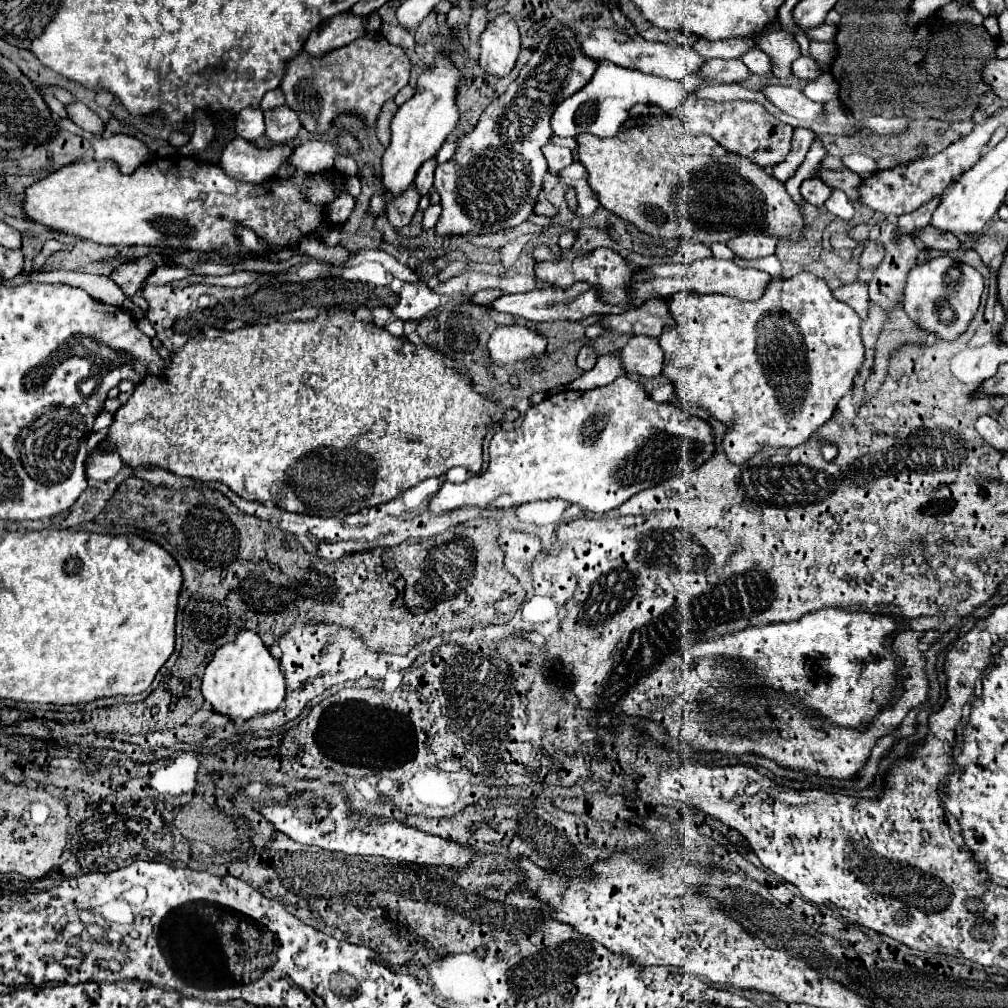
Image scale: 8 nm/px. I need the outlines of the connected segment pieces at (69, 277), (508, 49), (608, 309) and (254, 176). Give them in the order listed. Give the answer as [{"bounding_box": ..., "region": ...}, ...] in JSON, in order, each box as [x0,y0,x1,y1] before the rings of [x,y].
[{"bounding_box":[1,271,126,305],"region":[[[32,271],[30,275],[17,275],[16,277],[5,280],[2,279],[1,284],[7,287],[18,287],[22,283],[30,283],[30,281],[40,281],[40,283],[70,283],[70,285],[78,285],[82,289],[86,289],[96,301],[106,303],[106,305],[122,305],[126,295],[122,293],[122,289],[106,275],[86,275],[86,273],[78,273],[78,271]]]},{"bounding_box":[478,13,520,77],"region":[[[510,13],[496,15],[478,37],[480,59],[478,65],[496,77],[506,77],[520,55],[520,31]]]},{"bounding_box":[488,285,624,321],"region":[[[572,285],[572,289],[552,289],[552,287],[542,287],[526,293],[516,293],[516,295],[502,295],[494,299],[488,309],[494,311],[504,311],[512,315],[520,315],[524,319],[534,319],[534,321],[558,321],[558,319],[570,319],[570,321],[580,321],[588,315],[602,315],[602,313],[624,313],[620,305],[604,305],[602,301],[596,301],[596,295],[588,285]]]},{"bounding_box":[218,137,294,183],"region":[[[234,137],[222,151],[218,167],[234,181],[264,183],[276,173],[278,165],[292,151],[294,149],[288,145],[272,145],[268,149],[260,149],[242,137]]]}]

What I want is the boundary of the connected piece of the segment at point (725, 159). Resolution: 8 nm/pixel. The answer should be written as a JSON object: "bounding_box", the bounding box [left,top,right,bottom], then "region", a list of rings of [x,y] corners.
{"bounding_box":[578,117,804,243],"region":[[[630,117],[614,137],[598,139],[592,133],[582,133],[578,141],[578,155],[588,169],[588,183],[592,191],[598,193],[598,201],[646,235],[684,241],[696,237],[704,243],[726,243],[746,233],[784,237],[790,241],[802,239],[804,219],[800,207],[784,189],[784,183],[766,175],[764,169],[752,165],[746,157],[736,157],[726,149],[720,149],[710,137],[690,135],[676,117]]]}

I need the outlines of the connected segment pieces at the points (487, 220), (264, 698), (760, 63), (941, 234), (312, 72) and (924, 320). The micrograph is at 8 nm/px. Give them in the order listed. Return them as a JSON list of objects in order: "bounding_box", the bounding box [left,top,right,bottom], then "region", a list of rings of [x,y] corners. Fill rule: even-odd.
[{"bounding_box":[434,27,597,237],"region":[[[558,27],[544,35],[518,79],[510,83],[504,95],[490,103],[474,131],[456,141],[456,155],[436,167],[434,189],[442,197],[442,213],[434,227],[438,237],[480,235],[484,229],[498,233],[520,225],[532,215],[548,171],[542,147],[552,137],[552,109],[564,97],[580,91],[592,79],[596,67],[597,61],[580,57],[574,31]]]},{"bounding_box":[202,631,284,719],"region":[[[240,631],[236,641],[222,645],[206,665],[202,677],[202,697],[212,709],[230,719],[252,719],[276,711],[284,701],[284,675],[280,663],[270,655],[262,639],[252,631]]]},{"bounding_box":[742,49,772,75],"region":[[[752,49],[752,53],[746,53],[746,55],[742,57],[742,61],[744,61],[744,65],[746,65],[752,73],[756,73],[756,75],[772,73],[772,59],[770,59],[764,51],[760,51],[760,49]]]},{"bounding_box":[916,227,962,251],"region":[[[932,227],[916,231],[916,237],[920,237],[928,249],[938,249],[938,251],[956,251],[962,245],[956,235]]]},{"bounding_box":[280,31,410,135],"region":[[[376,31],[348,43],[346,47],[330,51],[322,59],[310,57],[302,51],[288,61],[280,89],[284,91],[286,105],[296,111],[302,127],[310,133],[324,135],[332,127],[332,121],[344,113],[358,115],[368,127],[374,125],[382,105],[408,85],[408,79],[410,59],[406,51],[388,43],[386,37]]]},{"bounding_box":[902,255,984,341],"region":[[[940,255],[924,265],[916,265],[912,273],[908,273],[902,307],[920,329],[934,333],[944,341],[954,341],[968,329],[968,323],[976,315],[982,289],[984,279],[980,271],[970,265],[952,261],[948,255]]]}]

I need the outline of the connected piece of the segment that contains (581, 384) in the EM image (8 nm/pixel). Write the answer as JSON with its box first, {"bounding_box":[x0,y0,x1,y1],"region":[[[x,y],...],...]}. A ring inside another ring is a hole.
{"bounding_box":[566,353,624,389],"region":[[[608,353],[604,357],[598,357],[598,363],[594,365],[594,369],[590,369],[584,375],[580,375],[578,379],[570,381],[566,387],[568,389],[596,389],[596,387],[602,387],[602,385],[610,383],[612,379],[620,377],[622,373],[624,371],[622,371],[618,353]]]}

